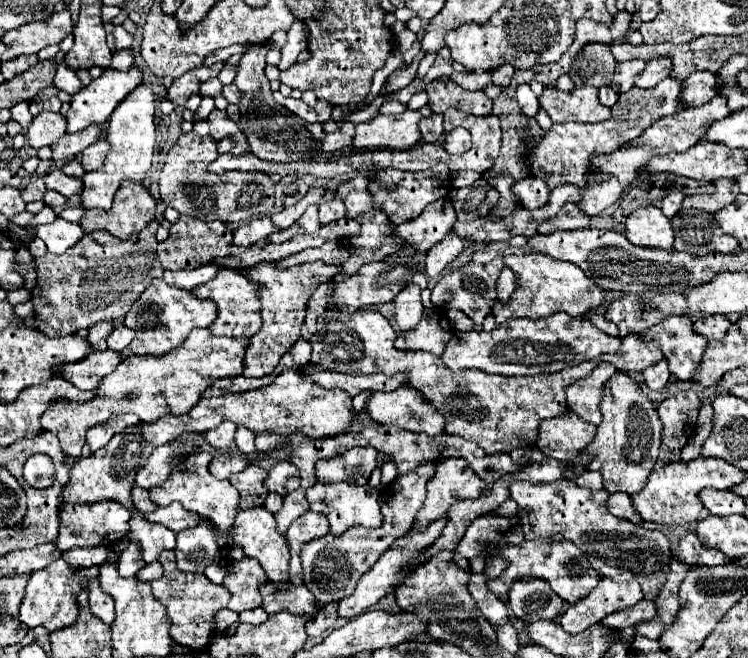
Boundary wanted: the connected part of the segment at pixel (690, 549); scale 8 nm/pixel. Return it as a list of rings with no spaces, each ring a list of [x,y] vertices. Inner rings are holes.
[[[688,533],[686,537],[680,539],[678,547],[674,549],[674,557],[680,559],[682,563],[688,563],[688,565],[706,565],[706,567],[732,563],[732,559],[726,557],[724,553],[702,545],[700,539],[696,537],[696,533]]]

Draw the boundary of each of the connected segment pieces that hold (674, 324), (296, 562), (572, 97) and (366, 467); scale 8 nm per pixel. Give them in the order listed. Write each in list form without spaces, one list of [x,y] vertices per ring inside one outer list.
[[[668,317],[666,321],[644,331],[642,337],[660,343],[664,357],[670,363],[670,373],[680,381],[688,381],[692,371],[700,365],[700,357],[708,345],[706,337],[694,333],[692,321],[688,317]]]
[[[314,511],[304,513],[290,525],[286,533],[286,541],[290,547],[290,583],[300,585],[304,577],[300,565],[300,547],[326,533],[328,533],[328,519],[324,519],[322,513],[314,513]]]
[[[546,87],[540,97],[540,107],[546,109],[554,123],[600,123],[612,115],[610,107],[600,105],[596,87],[576,87],[570,93]]]
[[[354,447],[334,459],[318,461],[316,473],[322,483],[344,481],[350,485],[366,485],[378,465],[378,451],[372,447]]]

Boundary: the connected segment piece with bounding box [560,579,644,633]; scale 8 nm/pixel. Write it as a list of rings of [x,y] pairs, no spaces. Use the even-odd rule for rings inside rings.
[[[600,579],[594,591],[576,601],[560,617],[560,625],[568,633],[580,633],[594,623],[600,623],[614,611],[624,611],[644,599],[644,593],[636,581],[616,583],[612,579]]]

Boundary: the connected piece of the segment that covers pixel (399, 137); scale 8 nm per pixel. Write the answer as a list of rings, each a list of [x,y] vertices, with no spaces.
[[[406,109],[400,115],[378,115],[368,123],[358,123],[352,147],[358,151],[410,149],[422,139],[418,131],[420,119],[420,111]]]

